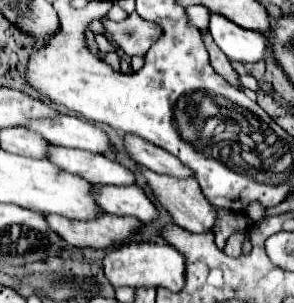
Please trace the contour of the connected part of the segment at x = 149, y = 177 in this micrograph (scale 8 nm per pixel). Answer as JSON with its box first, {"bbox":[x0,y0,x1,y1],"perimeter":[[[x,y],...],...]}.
{"bbox":[136,163,216,233],"perimeter":[[[140,163],[136,167],[146,177],[146,183],[152,189],[152,195],[172,215],[172,221],[176,225],[180,225],[182,229],[186,229],[190,233],[204,233],[204,231],[210,231],[214,227],[216,213],[214,213],[212,205],[206,201],[206,197],[202,195],[200,185],[198,185],[198,181],[194,177],[190,177],[190,179],[174,179],[170,175],[158,175],[158,173],[150,171],[148,167],[142,167]]]}

